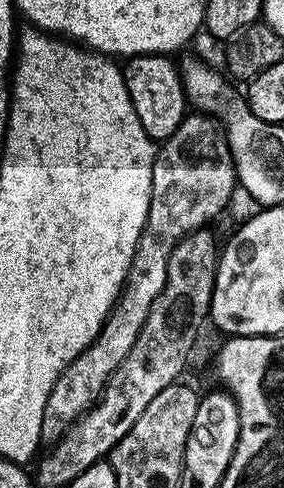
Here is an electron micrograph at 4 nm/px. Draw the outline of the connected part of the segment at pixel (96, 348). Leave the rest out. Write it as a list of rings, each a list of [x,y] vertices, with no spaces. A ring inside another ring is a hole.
[[[186,113],[173,135],[157,146],[147,220],[135,244],[135,256],[131,256],[125,289],[99,336],[95,336],[92,344],[78,358],[71,360],[55,380],[43,412],[42,443],[59,441],[66,430],[72,428],[77,419],[101,397],[107,380],[115,368],[119,368],[127,352],[131,352],[131,344],[135,344],[135,336],[139,336],[139,328],[147,320],[147,312],[151,304],[155,304],[155,296],[159,296],[159,292],[163,292],[163,284],[167,284],[167,260],[171,260],[175,244],[179,244],[179,240],[187,237],[192,230],[208,227],[209,221],[228,204],[233,189],[236,191],[238,186],[233,157],[229,155],[222,127],[208,114]]]

